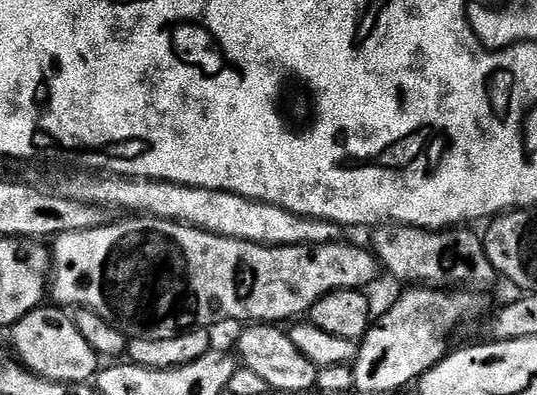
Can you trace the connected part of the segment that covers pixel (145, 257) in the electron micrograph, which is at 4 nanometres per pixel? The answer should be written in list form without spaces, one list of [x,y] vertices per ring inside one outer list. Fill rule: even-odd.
[[[123,217],[123,220],[118,223],[118,221],[112,221],[106,223],[103,227],[98,227],[97,229],[89,229],[88,231],[78,231],[77,233],[65,233],[64,235],[58,236],[54,240],[53,246],[55,248],[49,251],[49,259],[55,262],[55,272],[50,272],[49,275],[49,295],[52,300],[58,306],[64,309],[78,309],[80,307],[88,307],[93,313],[97,313],[102,317],[102,319],[107,319],[116,327],[117,330],[123,332],[124,335],[130,337],[131,339],[148,339],[149,341],[161,341],[162,339],[170,339],[171,336],[179,334],[181,328],[187,329],[192,325],[195,327],[205,327],[208,329],[214,328],[214,323],[227,323],[232,319],[233,322],[239,323],[238,325],[283,325],[288,321],[298,320],[300,317],[306,316],[311,310],[311,306],[317,301],[321,301],[321,297],[325,297],[329,293],[334,291],[340,291],[341,289],[353,289],[354,291],[360,289],[370,288],[370,283],[380,278],[381,268],[379,265],[379,260],[375,257],[375,252],[368,249],[366,246],[358,247],[355,243],[347,243],[348,241],[340,241],[338,243],[326,243],[325,245],[309,245],[305,244],[293,245],[292,247],[266,247],[260,243],[250,243],[249,241],[241,241],[240,239],[230,239],[229,237],[221,237],[220,235],[214,235],[208,231],[202,231],[199,227],[192,227],[189,223],[177,223],[174,219],[157,219],[154,217]]]

